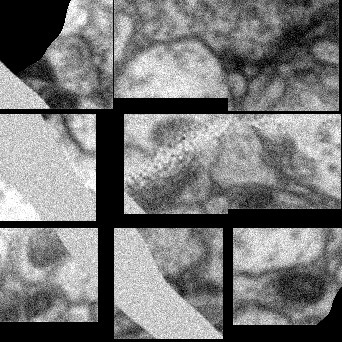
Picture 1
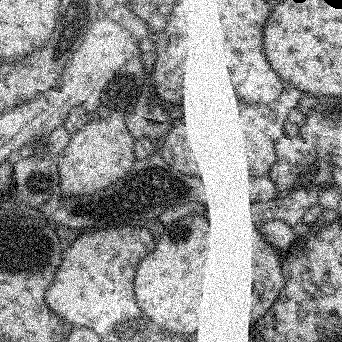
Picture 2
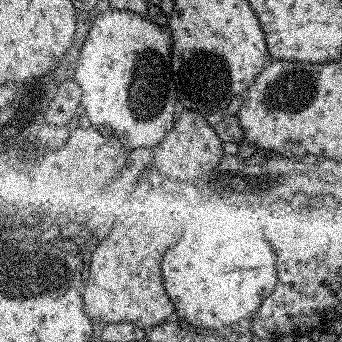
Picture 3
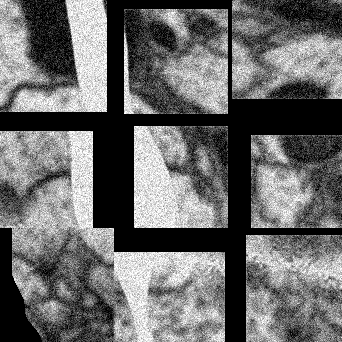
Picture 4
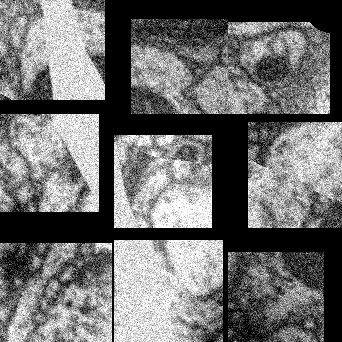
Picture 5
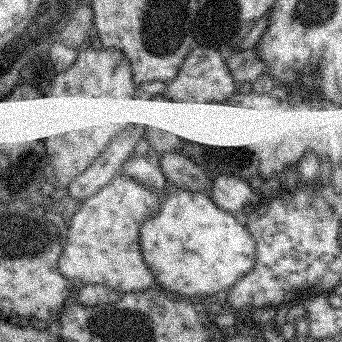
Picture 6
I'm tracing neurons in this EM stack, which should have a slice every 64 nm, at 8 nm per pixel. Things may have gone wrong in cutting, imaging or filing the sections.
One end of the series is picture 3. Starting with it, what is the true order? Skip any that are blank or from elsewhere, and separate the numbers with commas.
3, 6, 5, 4, 2, 1

